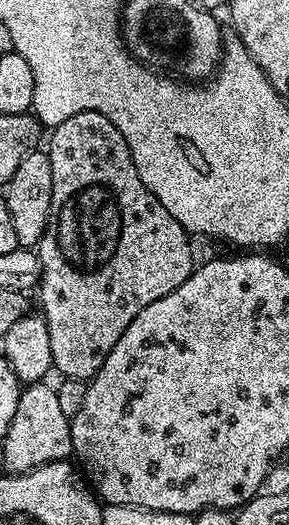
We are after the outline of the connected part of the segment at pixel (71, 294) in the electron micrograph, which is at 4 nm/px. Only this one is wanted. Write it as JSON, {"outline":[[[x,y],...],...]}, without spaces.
{"outline":[[[81,111],[49,132],[48,154],[52,161],[52,209],[48,225],[40,237],[36,254],[42,267],[42,278],[36,294],[42,303],[54,307],[62,315],[45,316],[52,341],[53,370],[67,379],[89,381],[102,367],[106,355],[120,341],[122,327],[90,327],[90,303],[98,307],[130,307],[152,305],[160,297],[172,293],[194,271],[196,260],[190,248],[191,236],[160,205],[157,197],[140,181],[132,153],[116,125],[104,113]]]}

